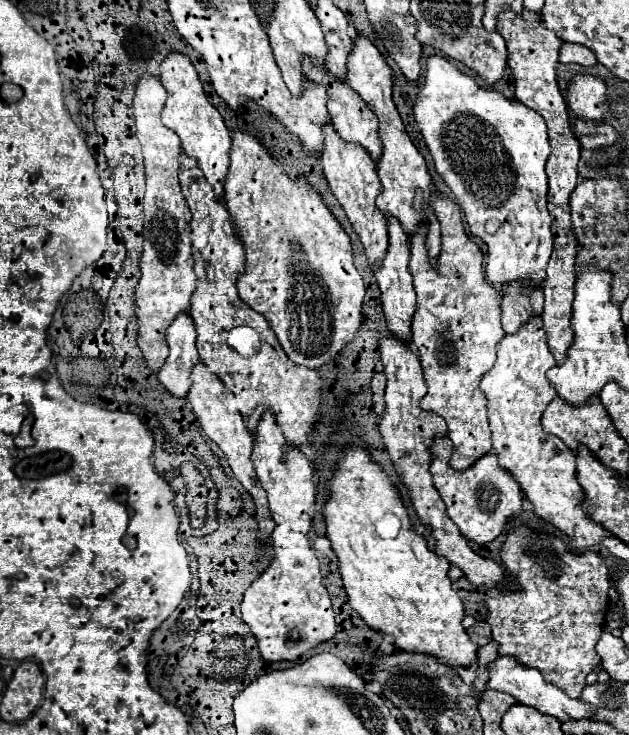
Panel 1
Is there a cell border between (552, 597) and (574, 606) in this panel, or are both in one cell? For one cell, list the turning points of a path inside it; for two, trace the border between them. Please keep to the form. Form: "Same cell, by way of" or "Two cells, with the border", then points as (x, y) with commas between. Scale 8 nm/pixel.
Same cell, by way of (562, 605)

